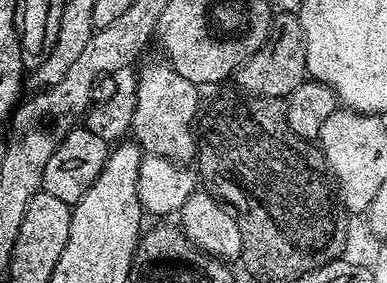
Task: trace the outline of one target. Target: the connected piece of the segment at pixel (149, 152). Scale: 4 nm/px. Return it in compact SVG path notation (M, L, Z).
M169 62L161 63L144 65L142 73L138 76L138 89L133 89L132 92L134 98L132 136L147 156L190 162L196 156L196 117L200 112L199 89L192 82L188 82L188 78L180 78L180 74L176 74L176 70Z

